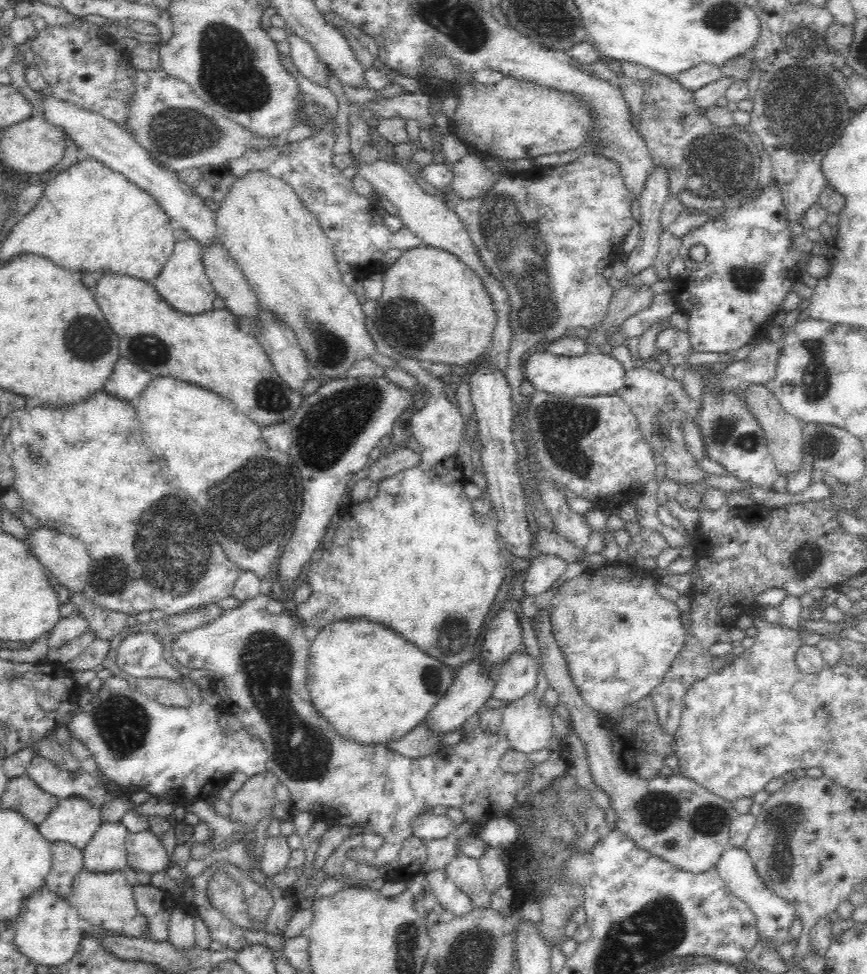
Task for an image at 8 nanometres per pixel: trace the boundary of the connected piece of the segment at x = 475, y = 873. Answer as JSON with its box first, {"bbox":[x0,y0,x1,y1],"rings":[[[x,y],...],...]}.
{"bbox":[444,853,490,909],"rings":[[[463,853],[458,855],[444,868],[449,880],[470,895],[478,909],[490,909],[490,897],[483,894],[483,876],[480,860]]]}

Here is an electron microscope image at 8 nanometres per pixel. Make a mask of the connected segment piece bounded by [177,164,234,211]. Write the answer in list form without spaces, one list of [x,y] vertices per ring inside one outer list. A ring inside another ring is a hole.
[[[188,166],[177,171],[182,182],[189,184],[204,204],[212,211],[220,206],[224,192],[228,190],[228,184],[234,179],[230,166]]]

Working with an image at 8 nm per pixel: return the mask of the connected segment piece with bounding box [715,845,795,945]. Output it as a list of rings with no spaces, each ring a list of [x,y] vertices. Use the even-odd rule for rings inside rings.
[[[728,845],[721,853],[715,866],[718,869],[720,878],[724,879],[732,894],[746,902],[753,910],[758,920],[759,935],[762,935],[764,939],[770,937],[770,939],[775,940],[780,945],[787,942],[795,916],[795,908],[784,899],[776,896],[774,891],[763,883],[756,867],[754,867],[752,858],[748,855],[748,851],[743,847]]]

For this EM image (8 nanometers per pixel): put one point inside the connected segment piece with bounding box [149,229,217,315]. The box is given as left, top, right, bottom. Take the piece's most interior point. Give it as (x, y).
(183, 284)

